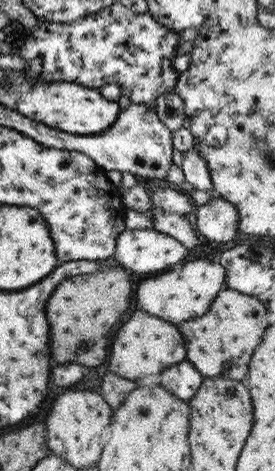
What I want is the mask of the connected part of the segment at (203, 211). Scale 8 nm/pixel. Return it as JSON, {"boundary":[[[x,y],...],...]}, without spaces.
{"boundary":[[[213,194],[208,203],[195,205],[196,230],[204,239],[228,242],[234,238],[238,226],[238,214],[232,204]]]}

